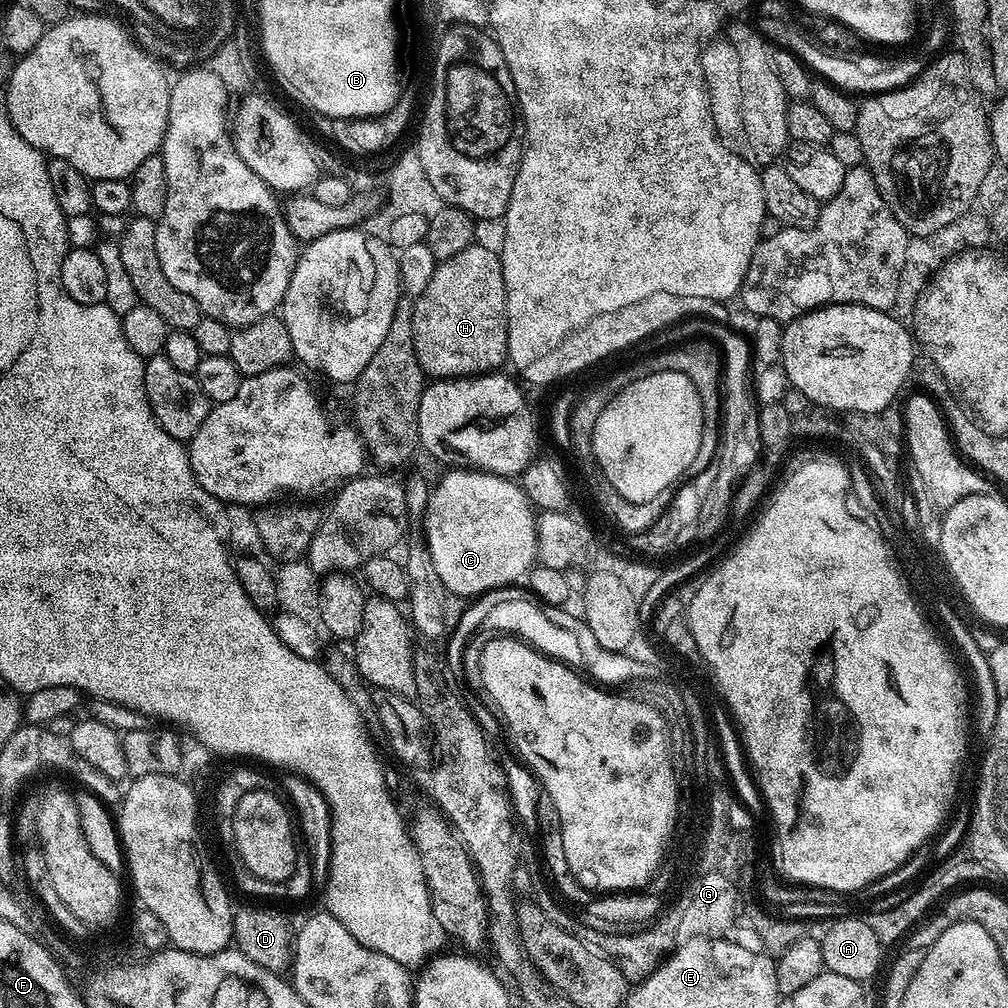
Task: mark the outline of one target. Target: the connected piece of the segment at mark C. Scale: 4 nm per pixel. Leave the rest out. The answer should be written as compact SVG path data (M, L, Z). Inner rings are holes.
M448 470L431 489L428 510L424 516L424 533L427 536L430 555L444 587L452 596L475 598L491 593L491 588L523 581L536 559L536 519L524 491L515 479L495 476L479 470Z

